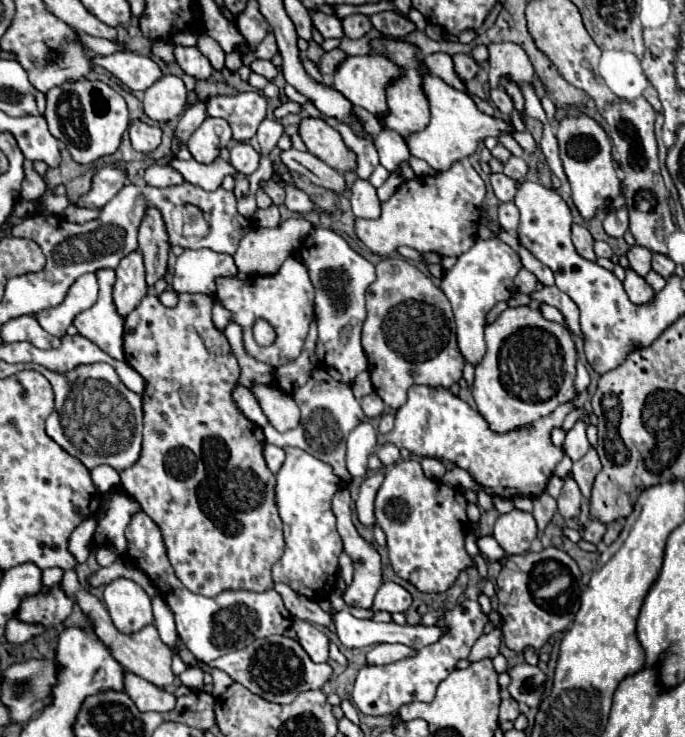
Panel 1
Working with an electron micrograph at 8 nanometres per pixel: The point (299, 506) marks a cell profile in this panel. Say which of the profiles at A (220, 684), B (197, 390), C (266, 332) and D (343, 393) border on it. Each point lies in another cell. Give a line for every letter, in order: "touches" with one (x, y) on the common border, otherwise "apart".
A: apart
B: touches (282, 529)
C: apart
D: touches (317, 459)

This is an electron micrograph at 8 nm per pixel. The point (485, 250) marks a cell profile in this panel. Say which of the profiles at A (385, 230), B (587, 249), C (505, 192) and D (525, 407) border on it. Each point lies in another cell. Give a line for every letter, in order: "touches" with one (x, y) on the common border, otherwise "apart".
A: touches (469, 248)
B: apart
C: apart
D: touches (485, 345)

